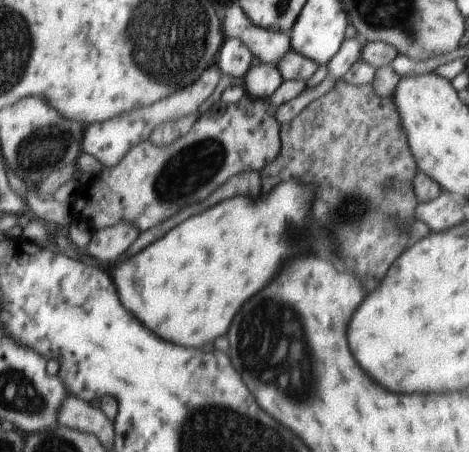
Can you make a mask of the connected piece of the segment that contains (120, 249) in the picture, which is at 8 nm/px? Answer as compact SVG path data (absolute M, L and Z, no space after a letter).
M122 220L117 225L93 231L86 252L102 263L116 263L118 259L122 261L142 233L136 224Z

